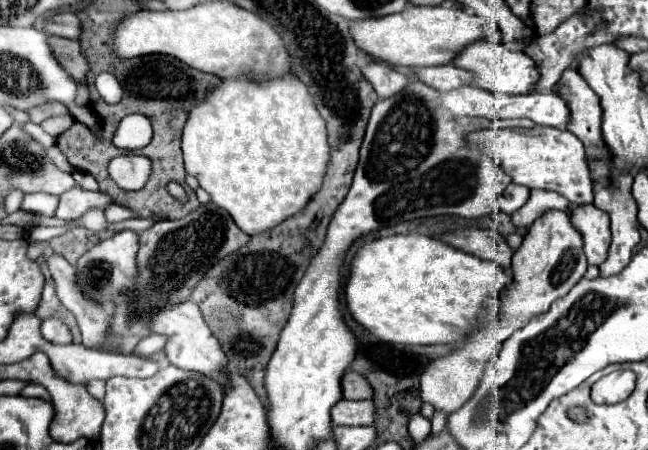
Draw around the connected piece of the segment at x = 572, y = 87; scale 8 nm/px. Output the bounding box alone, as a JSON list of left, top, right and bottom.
[561,68,607,158]

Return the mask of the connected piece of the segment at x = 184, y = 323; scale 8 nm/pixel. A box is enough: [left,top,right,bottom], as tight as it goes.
[151,302,227,386]

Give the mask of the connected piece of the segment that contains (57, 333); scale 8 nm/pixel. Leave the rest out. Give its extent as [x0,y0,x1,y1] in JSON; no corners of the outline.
[41,318,71,344]

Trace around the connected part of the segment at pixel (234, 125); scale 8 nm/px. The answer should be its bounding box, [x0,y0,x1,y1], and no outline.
[183,76,329,236]

